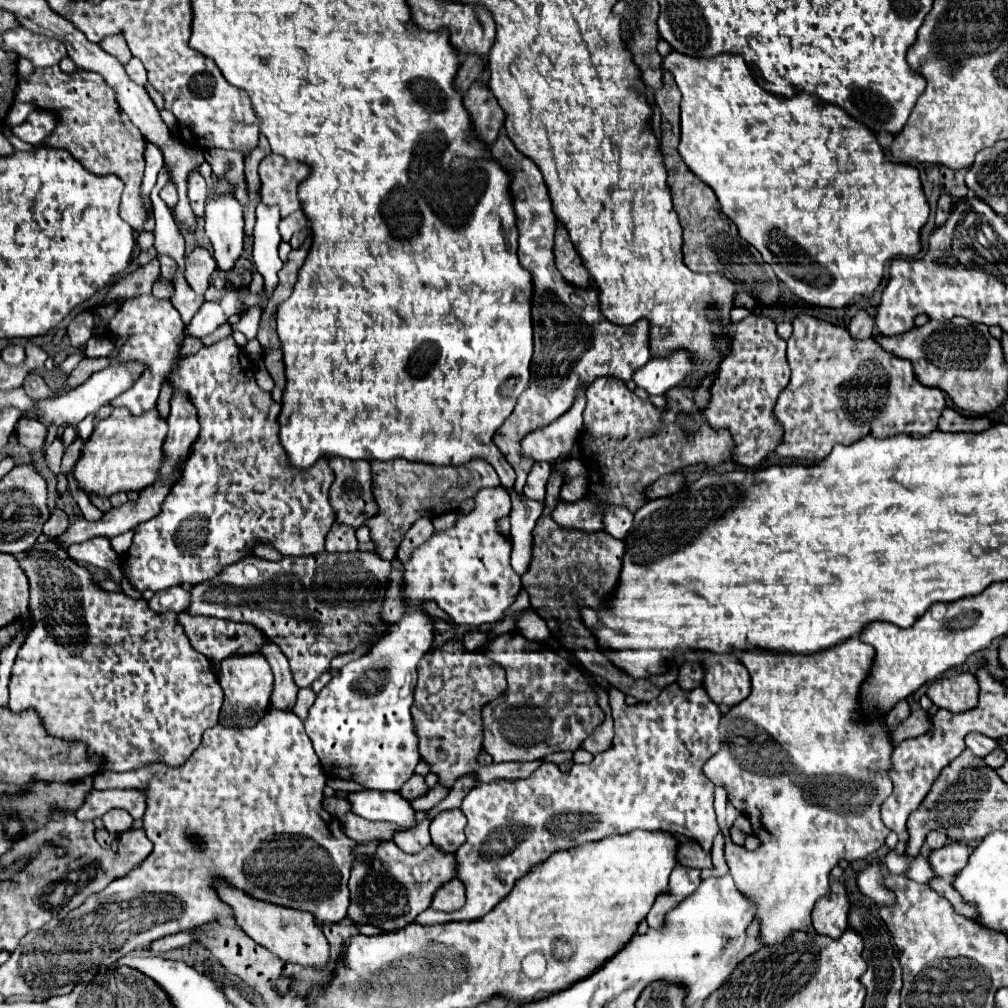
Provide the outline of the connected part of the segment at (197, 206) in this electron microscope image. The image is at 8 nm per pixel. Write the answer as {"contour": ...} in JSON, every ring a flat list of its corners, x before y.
{"contour":[[193,170,191,176,189,176,189,200,191,200,191,208,193,208,195,216,201,218,205,214,207,198,209,198,207,182,205,182,205,178,197,170]]}

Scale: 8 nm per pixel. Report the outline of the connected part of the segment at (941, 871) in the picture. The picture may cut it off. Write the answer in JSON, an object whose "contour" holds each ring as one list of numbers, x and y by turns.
{"contour":[[953,842,953,844,947,844,947,846,931,852,929,860,931,860,935,874,949,880,949,876,959,874,959,870,967,864,969,854,971,854,971,848,967,844]]}

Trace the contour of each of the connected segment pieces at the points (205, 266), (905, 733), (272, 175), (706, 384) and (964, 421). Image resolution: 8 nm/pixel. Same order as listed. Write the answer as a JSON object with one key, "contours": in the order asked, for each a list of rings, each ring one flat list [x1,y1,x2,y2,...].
{"contours":[[[195,248,187,258,185,258,185,280,187,284,197,292,197,294,205,294,205,290,209,288,209,278,211,274,217,270,217,262,213,260,213,256,209,254,209,250,205,248]],[[919,708,919,710,913,710,909,714,909,718,905,718,891,732,891,740,893,740,893,744,899,744,907,738,915,738,915,736,921,736,921,734,927,734,927,732,931,732,931,716,927,714,927,710]],[[271,154,259,164,259,176,263,182,263,204,279,206,281,216,289,216,289,212,301,208,297,200,297,186,307,176,307,168,303,164,295,162,293,166,289,166,283,156]],[[705,378,705,380,701,380,701,386,695,390,695,404,697,404,699,408,705,408,705,406,707,406,711,384,713,384,713,380,711,380,711,378]],[[945,408,941,418,939,418,939,426,937,430,941,432,983,432,991,426,991,422,983,416,975,416,975,418,965,418,959,412]]]}

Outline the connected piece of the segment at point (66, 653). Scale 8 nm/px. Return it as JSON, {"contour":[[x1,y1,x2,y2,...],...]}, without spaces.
{"contour":[[49,538,37,540,37,544,29,550,29,556,25,560,19,560,19,564,29,578,29,586,31,586,29,612,31,612,35,624,29,630,29,634,17,654,15,666,13,666,13,676,11,676,11,684,9,684,9,690,11,690,9,708,15,714,19,714,25,708,33,706,53,736,59,736,65,740,81,740,89,746,89,754,103,756,105,762,103,762,101,770,133,770,133,768,139,768,139,766,145,766,151,762,163,762,167,766,181,766,183,762,187,762,189,754,193,754,197,750,203,732,207,728,213,728,219,722,223,690,219,686,219,680,211,672,211,662,189,644,189,638,183,634,183,626,179,626,177,614,171,614,171,612,157,614,147,606,145,600,133,600,131,596,127,596,123,592,119,594,119,592,101,590,93,582,91,574,83,566,73,562,67,556,67,550,63,546,59,546,57,542,53,542]]}

